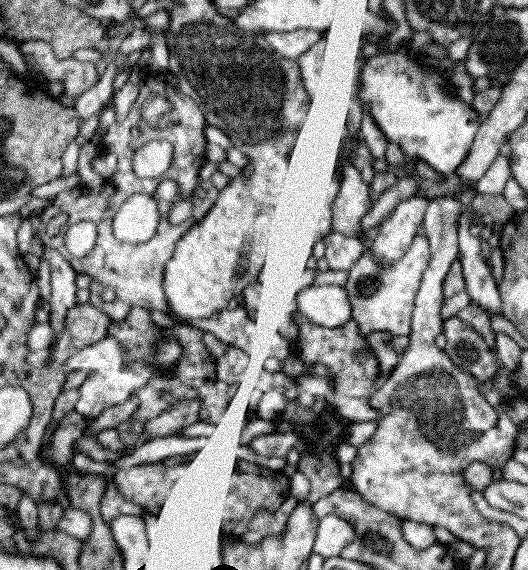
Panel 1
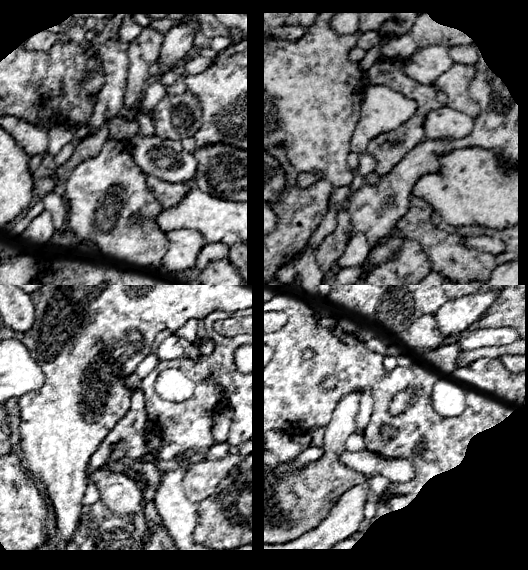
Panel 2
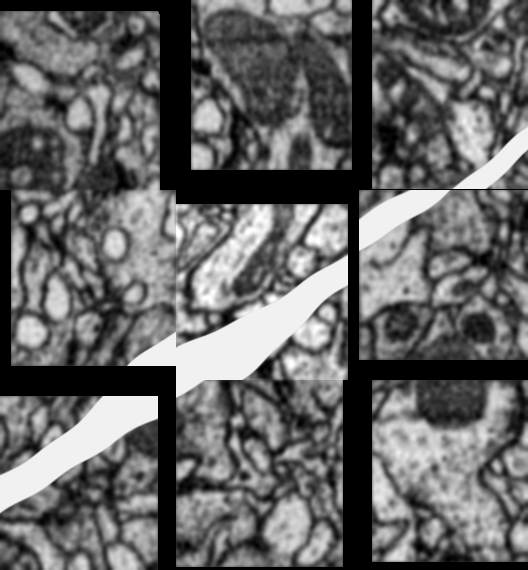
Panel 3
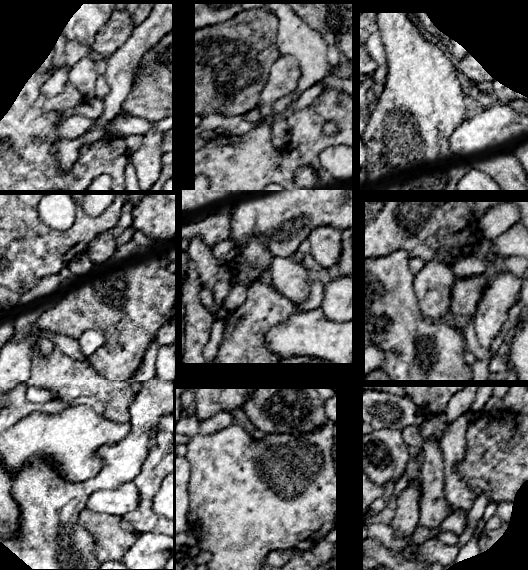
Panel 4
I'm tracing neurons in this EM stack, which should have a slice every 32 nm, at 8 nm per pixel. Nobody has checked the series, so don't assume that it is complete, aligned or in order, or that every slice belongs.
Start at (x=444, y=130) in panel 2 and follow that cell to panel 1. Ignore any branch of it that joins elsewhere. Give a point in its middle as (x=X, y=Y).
(x=334, y=535)

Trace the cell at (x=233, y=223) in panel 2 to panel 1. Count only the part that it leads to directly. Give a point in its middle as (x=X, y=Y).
(x=381, y=302)

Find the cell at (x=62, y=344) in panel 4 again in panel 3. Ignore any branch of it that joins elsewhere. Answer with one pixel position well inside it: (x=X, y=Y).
(x=142, y=504)

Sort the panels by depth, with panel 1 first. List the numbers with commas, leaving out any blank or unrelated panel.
1, 3, 4, 2

